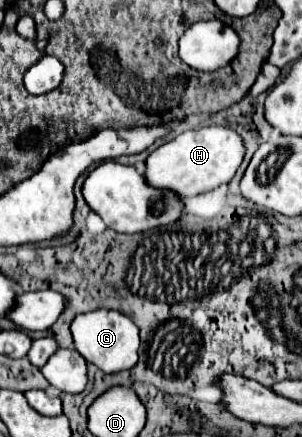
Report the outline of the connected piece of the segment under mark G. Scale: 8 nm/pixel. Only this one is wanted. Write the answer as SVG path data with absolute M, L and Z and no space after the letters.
M100 308L100 310L94 310L94 312L78 314L72 320L72 336L74 336L76 350L84 356L84 360L88 364L98 366L106 374L130 370L138 362L138 348L140 348L138 328L122 312Z

